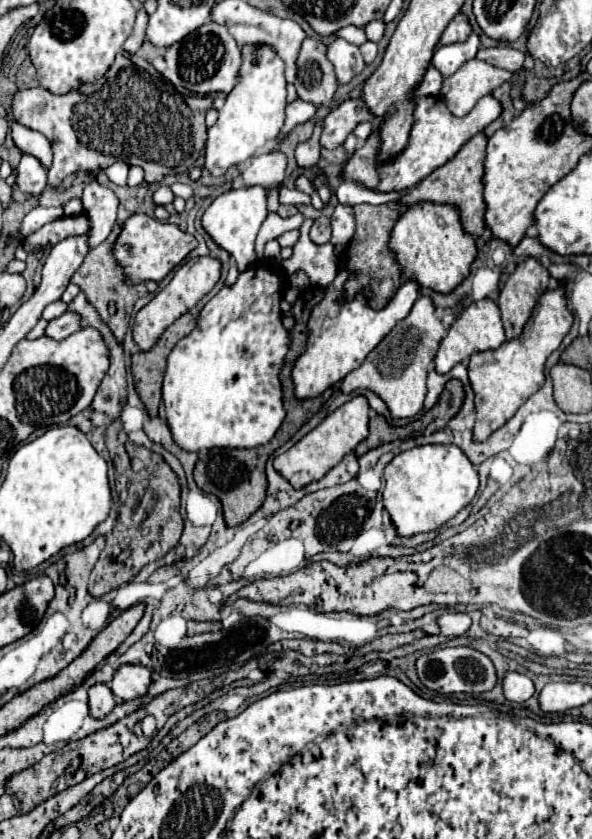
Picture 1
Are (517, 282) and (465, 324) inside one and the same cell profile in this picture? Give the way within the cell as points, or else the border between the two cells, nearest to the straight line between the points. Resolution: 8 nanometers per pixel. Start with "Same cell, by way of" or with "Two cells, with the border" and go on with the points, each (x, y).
Two cells, with the border (495, 298), (497, 300), (498, 307), (500, 308), (501, 320), (505, 329), (507, 340)

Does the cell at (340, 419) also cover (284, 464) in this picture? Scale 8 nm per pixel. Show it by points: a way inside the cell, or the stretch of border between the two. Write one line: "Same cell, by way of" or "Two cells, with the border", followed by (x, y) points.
Same cell, by way of (318, 451)

